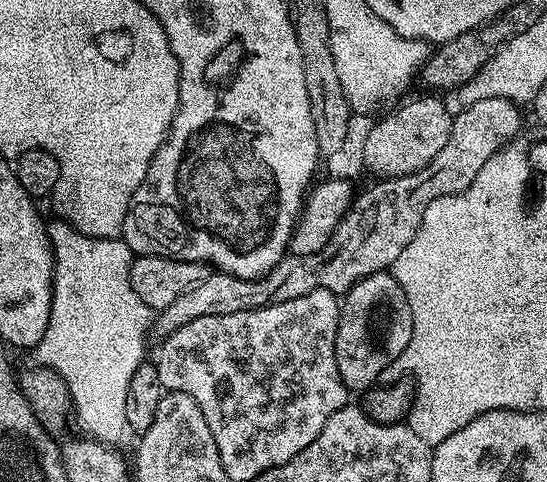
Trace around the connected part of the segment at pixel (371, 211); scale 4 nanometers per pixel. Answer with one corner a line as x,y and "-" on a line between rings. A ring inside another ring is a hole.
488,97
475,103
467,103
461,108
462,112
454,115
454,124
448,133
448,141
444,141
444,149
428,161
420,169
416,169
407,175
398,175
395,179
382,179
374,181
374,184
366,192
355,198
351,208
341,221
336,225
330,239
316,253
307,255
291,255
286,253
281,261
272,270
259,276
258,279
245,279
229,275
227,271
215,270
204,281
192,285
188,290
180,293
170,305
157,312
152,323
152,335
155,340
161,341
176,329
188,325
188,321
196,321
196,317
224,317
224,313
244,313
252,309
267,307
280,301
292,301
292,297
304,297
304,293
312,293
312,289
328,289
335,293
345,293
350,290
353,283
359,283
364,277
378,275
385,269
393,268
396,257
400,255
416,237
420,229
422,215
428,209
428,205
445,195
458,195
472,183
476,173
484,167
484,161
491,159
501,147
506,146
515,138
514,135
521,125
522,119
518,116
519,104
511,99
500,97

